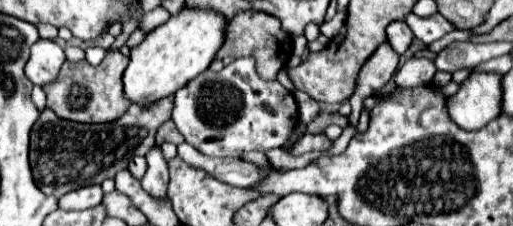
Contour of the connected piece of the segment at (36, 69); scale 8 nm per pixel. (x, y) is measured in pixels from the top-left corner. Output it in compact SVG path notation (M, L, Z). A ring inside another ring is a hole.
M37 40L31 46L31 58L27 60L25 76L33 84L43 86L57 78L63 62L65 62L65 52L55 40Z

